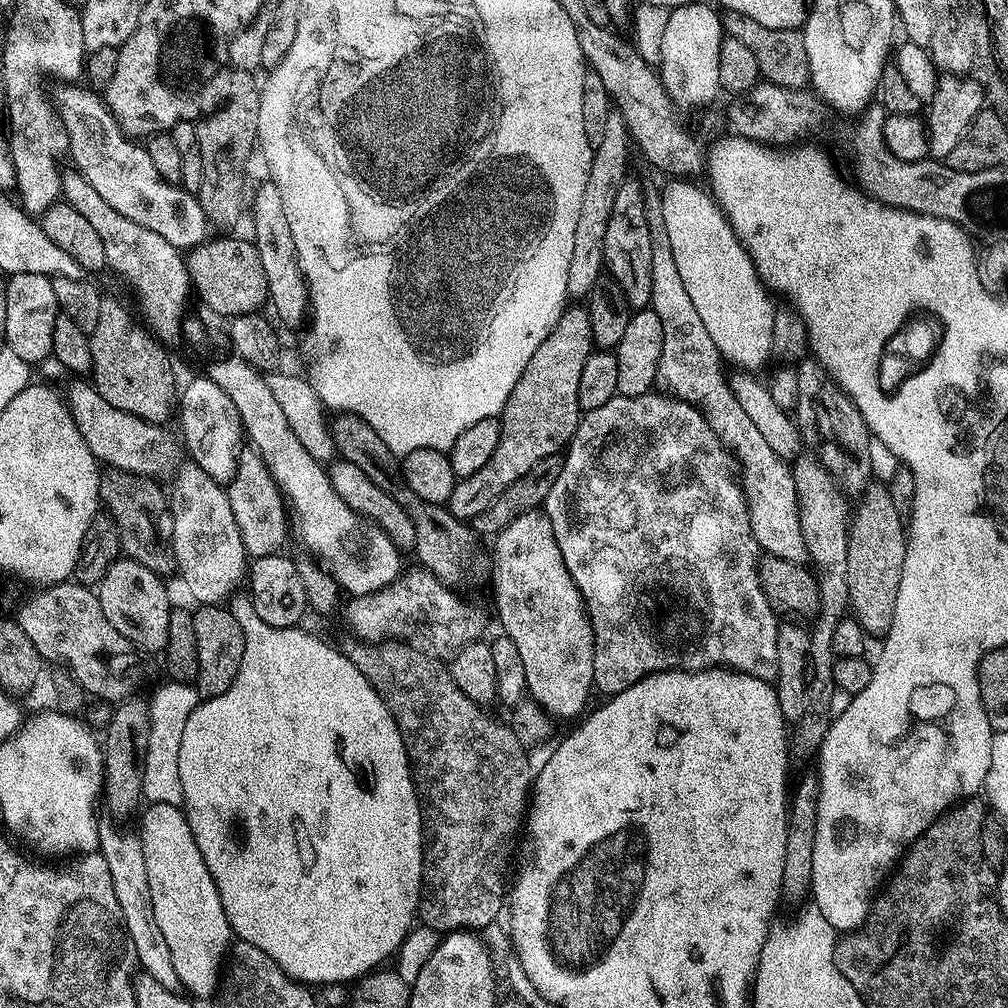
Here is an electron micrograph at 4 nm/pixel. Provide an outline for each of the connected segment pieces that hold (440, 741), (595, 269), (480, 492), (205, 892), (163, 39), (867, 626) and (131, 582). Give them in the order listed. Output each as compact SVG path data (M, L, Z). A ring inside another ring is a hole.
M396 638L356 643L346 655L374 686L400 727L412 765L412 781L420 797L420 811L424 813L424 880L420 883L419 919L424 919L426 927L437 928L440 934L495 924L506 908L504 875L508 872L508 855L516 835L521 835L534 783L534 764L532 768L528 761L525 741L515 727L507 728L458 690L451 675L440 669L434 657L408 644L399 644L402 642Z
M612 114L606 122L603 143L592 150L590 178L586 178L586 191L582 194L582 210L578 210L578 226L574 229L574 251L570 254L570 270L566 273L569 297L587 297L601 279L604 268L604 239L606 225L610 222L610 210L614 210L614 198L624 181L629 179L628 144L630 135L624 119Z
M565 307L564 315L546 334L546 342L534 350L530 362L526 362L526 370L514 382L514 390L510 390L510 398L506 398L504 408L499 414L500 437L498 450L494 450L494 458L482 466L475 474L457 479L454 490L450 494L446 507L452 511L454 518L465 522L472 521L499 499L502 490L534 462L542 462L542 458L563 453L567 449L572 436L580 425L581 410L578 402L578 382L582 375L582 366L586 358L594 350L587 307Z
M149 803L139 820L142 858L146 858L146 882L150 882L150 898L154 898L154 922L170 946L177 979L192 990L193 997L208 996L211 992L213 995L222 979L221 968L234 940L228 921L230 914L222 910L218 886L214 886L214 878L210 878L210 870L206 870L206 862L202 862L202 850L198 850L198 842L194 842L183 807Z
M190 16L174 22L166 34L160 36L158 60L156 60L156 80L167 88L173 96L183 97L183 100L196 100L193 103L193 113L199 117L202 112L201 96L204 84L218 71L220 63L225 63L228 51L228 41L235 34L230 30L216 30L208 20Z
M872 482L864 489L859 499L860 506L854 510L848 530L848 553L846 554L846 586L851 615L860 623L862 630L869 637L883 638L888 635L894 622L894 606L898 602L898 582L902 582L902 562L906 562L905 521L901 520L898 509L888 493L888 485L884 482Z
M121 558L106 570L98 585L98 595L102 614L110 621L110 626L118 630L137 648L145 653L159 653L166 646L166 633L170 627L170 614L174 607L168 601L168 592L159 575L131 558Z

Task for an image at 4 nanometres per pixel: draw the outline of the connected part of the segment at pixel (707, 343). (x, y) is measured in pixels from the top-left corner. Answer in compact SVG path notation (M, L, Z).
M645 187L643 191L644 209L648 211L648 225L652 239L650 242L650 266L652 267L652 303L650 307L654 310L654 314L658 314L658 319L662 322L662 358L658 362L656 384L661 393L694 405L704 416L720 443L734 457L735 463L736 460L740 463L738 483L743 491L744 501L748 504L750 530L758 542L761 553L786 558L786 562L800 564L807 557L808 551L802 542L802 526L798 518L798 498L794 490L794 478L789 461L774 450L770 450L769 444L762 439L761 432L754 426L746 410L742 408L742 402L738 402L730 383L729 373L724 373L726 364L718 346L714 338L710 338L706 325L702 323L702 317L698 315L698 310L694 306L694 298L690 298L690 293L686 291L686 285L682 282L682 274L678 274L678 265L674 262L674 250L670 248L670 238L662 216L660 188Z

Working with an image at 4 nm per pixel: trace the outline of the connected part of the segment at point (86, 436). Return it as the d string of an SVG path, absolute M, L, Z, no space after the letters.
M84 378L73 379L68 388L66 403L74 418L74 426L78 426L78 434L82 434L82 442L90 446L97 461L111 468L121 468L139 476L160 477L166 468L175 469L176 448L172 440L163 432L161 425L138 418L134 414L126 414L126 410L118 410L98 394L96 385Z

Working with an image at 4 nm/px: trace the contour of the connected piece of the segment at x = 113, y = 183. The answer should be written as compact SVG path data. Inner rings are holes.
M72 82L61 84L64 85L54 95L54 107L68 135L67 155L72 156L75 169L94 190L98 190L120 214L166 238L170 246L191 250L205 243L210 227L197 197L179 184L166 182L162 174L154 170L147 147L125 136L112 117L112 111L91 87L75 88Z

